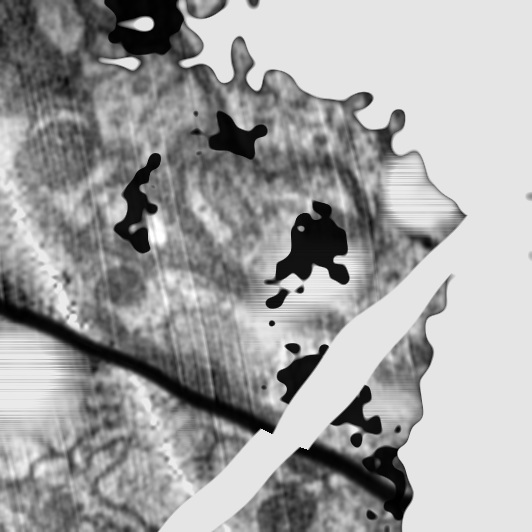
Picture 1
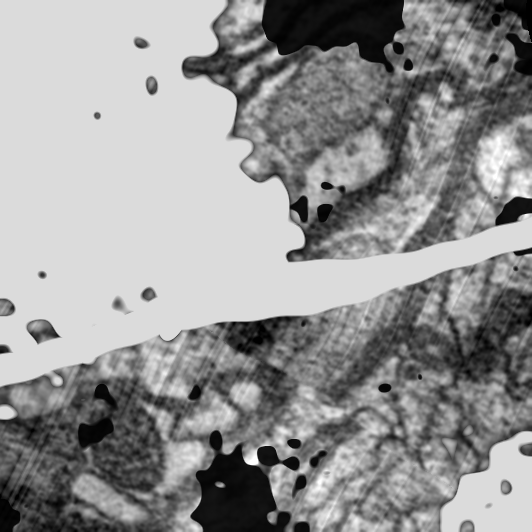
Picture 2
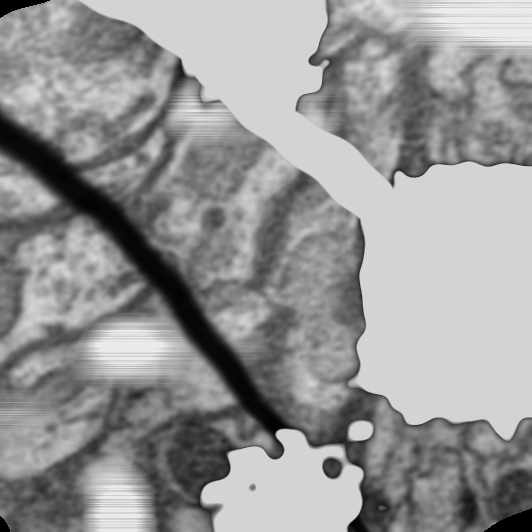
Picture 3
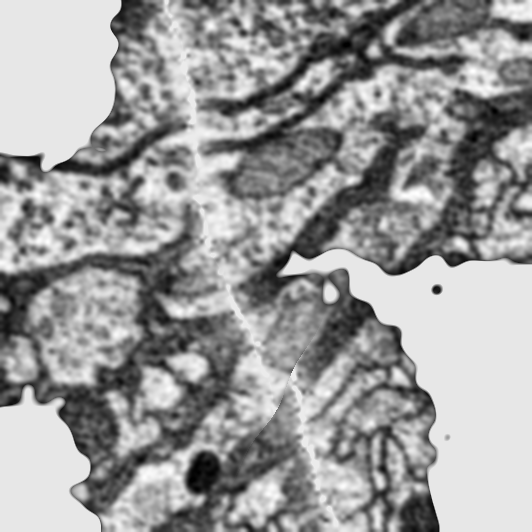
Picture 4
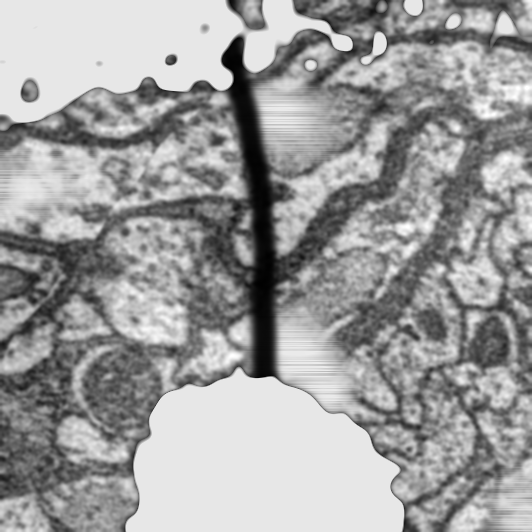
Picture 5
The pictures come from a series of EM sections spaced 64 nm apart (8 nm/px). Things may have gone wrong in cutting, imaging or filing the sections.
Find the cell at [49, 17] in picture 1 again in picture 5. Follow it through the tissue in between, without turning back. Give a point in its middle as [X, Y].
[15, 355]

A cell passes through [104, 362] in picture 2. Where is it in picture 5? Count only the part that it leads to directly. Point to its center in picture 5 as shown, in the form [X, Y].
[79, 323]

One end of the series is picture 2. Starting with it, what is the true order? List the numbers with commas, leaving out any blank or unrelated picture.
2, 3, 5, 4, 1

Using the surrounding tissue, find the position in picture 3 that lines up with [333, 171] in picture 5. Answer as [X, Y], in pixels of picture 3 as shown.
[252, 177]

